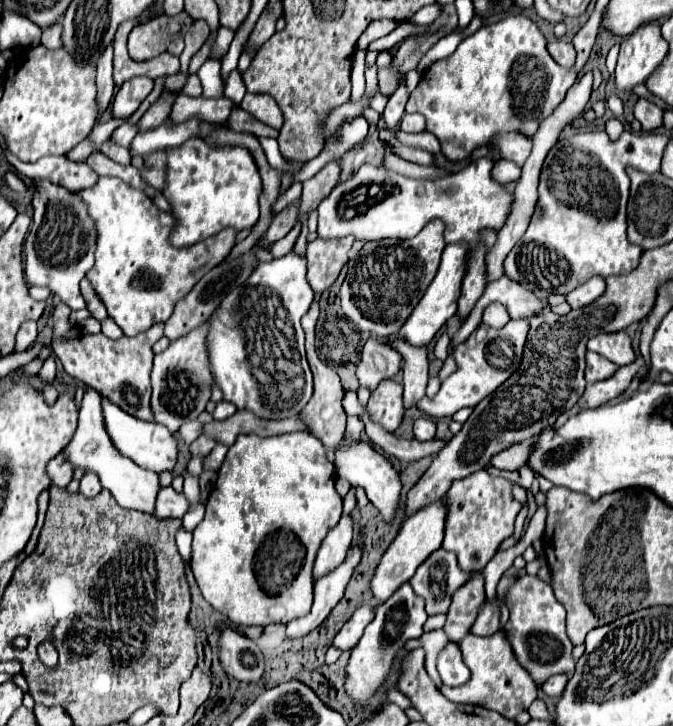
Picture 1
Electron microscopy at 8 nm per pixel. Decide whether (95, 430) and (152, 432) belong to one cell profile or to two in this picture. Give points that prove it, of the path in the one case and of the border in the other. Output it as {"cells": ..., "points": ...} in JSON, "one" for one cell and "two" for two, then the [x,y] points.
{"cells":"two","points":[[103,397],[104,422],[113,445],[119,450],[119,453],[132,459],[137,465],[151,471],[156,471],[159,474]]}

